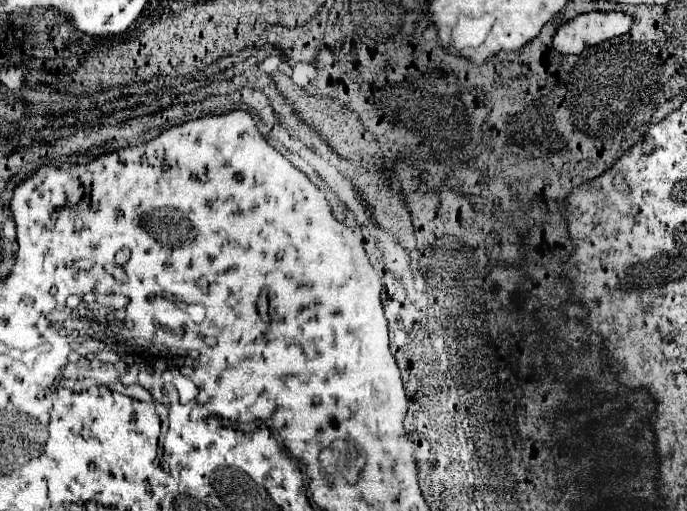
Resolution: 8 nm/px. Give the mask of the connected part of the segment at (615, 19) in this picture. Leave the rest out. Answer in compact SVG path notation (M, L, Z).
M584 13L564 23L554 35L554 49L562 55L582 53L586 45L598 45L606 39L626 33L634 23L632 15L626 13Z

